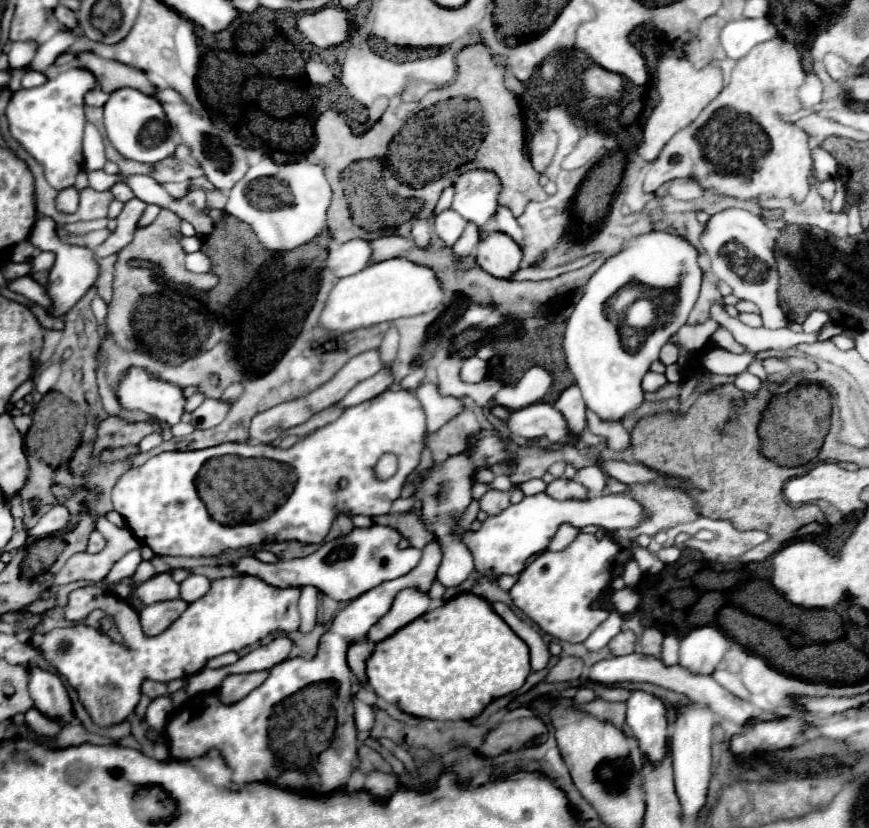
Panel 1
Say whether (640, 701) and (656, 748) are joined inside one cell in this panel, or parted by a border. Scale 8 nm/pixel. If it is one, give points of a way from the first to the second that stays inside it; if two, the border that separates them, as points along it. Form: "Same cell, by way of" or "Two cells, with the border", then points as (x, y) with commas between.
Same cell, by way of (640, 733), (652, 749)

